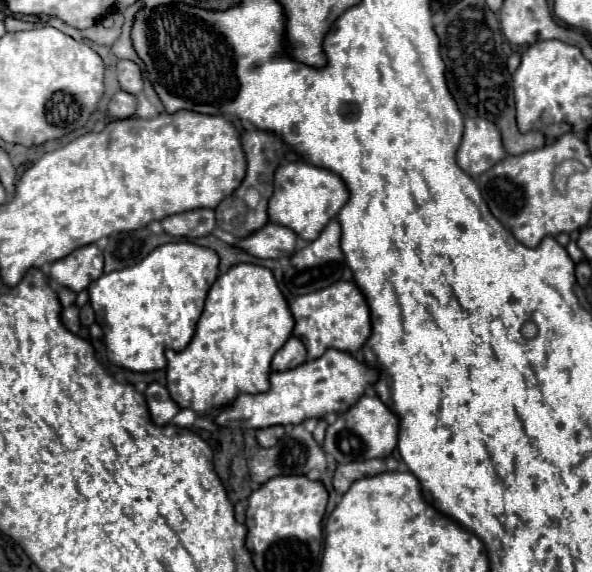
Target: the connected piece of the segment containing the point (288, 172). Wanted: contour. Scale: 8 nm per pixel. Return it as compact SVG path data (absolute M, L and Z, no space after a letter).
M287 162L275 170L273 194L269 198L267 214L269 222L287 226L301 240L313 242L321 234L323 226L327 226L327 222L339 214L339 210L347 200L349 192L337 174L311 166L307 162Z

